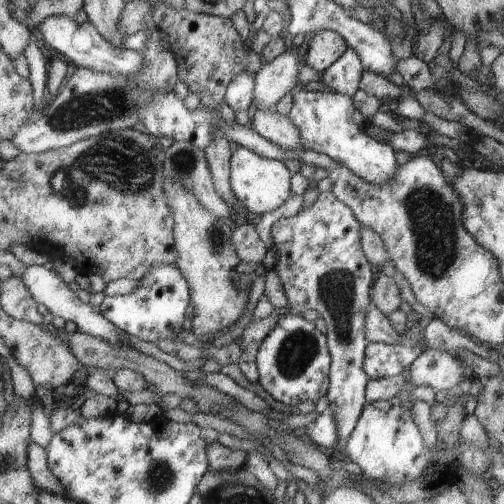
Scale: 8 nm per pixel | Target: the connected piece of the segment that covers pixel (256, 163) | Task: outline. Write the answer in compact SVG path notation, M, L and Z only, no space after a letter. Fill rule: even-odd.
M238 147L232 153L230 168L232 194L236 196L239 205L252 220L260 218L266 212L276 210L294 194L294 190L291 188L293 174L283 162L276 159L264 158L252 150Z

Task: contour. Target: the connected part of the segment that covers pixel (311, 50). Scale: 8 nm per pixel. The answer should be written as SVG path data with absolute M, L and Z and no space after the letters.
M319 30L309 43L305 64L318 72L323 72L328 66L332 66L347 48L346 42L338 32Z

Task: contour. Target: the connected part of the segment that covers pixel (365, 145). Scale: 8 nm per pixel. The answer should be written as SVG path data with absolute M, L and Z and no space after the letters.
M301 86L293 92L292 107L288 117L300 132L304 149L314 151L342 162L356 176L368 184L384 186L396 176L396 152L390 144L380 142L368 136L365 127L358 128L354 118L354 102L351 96L331 91L308 91Z

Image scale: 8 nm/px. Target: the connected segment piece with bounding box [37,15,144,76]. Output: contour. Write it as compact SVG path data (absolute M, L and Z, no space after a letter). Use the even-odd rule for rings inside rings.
M48 16L37 26L42 33L43 42L49 44L56 52L66 56L77 67L106 72L106 74L124 74L134 76L144 68L144 58L134 49L120 49L112 46L90 22L78 23L70 16Z

